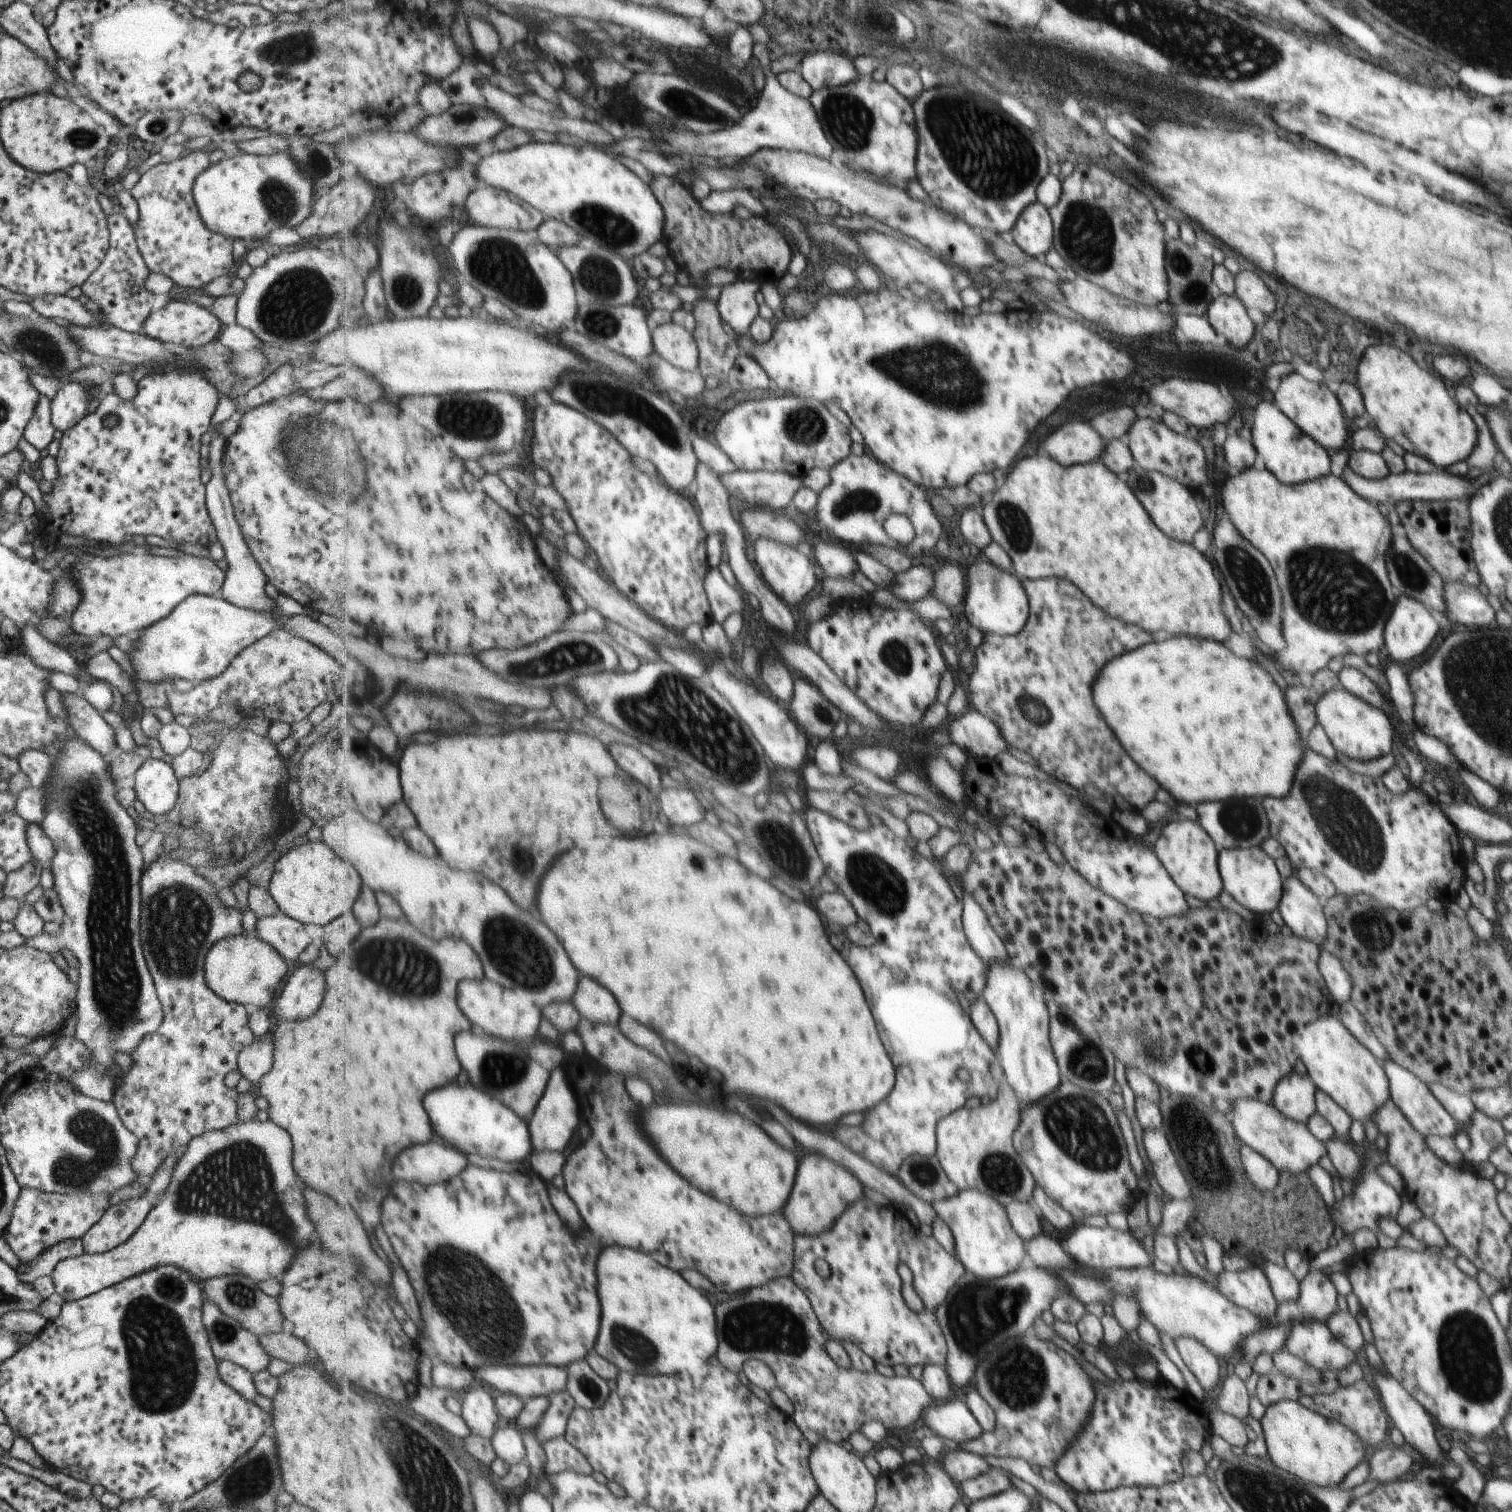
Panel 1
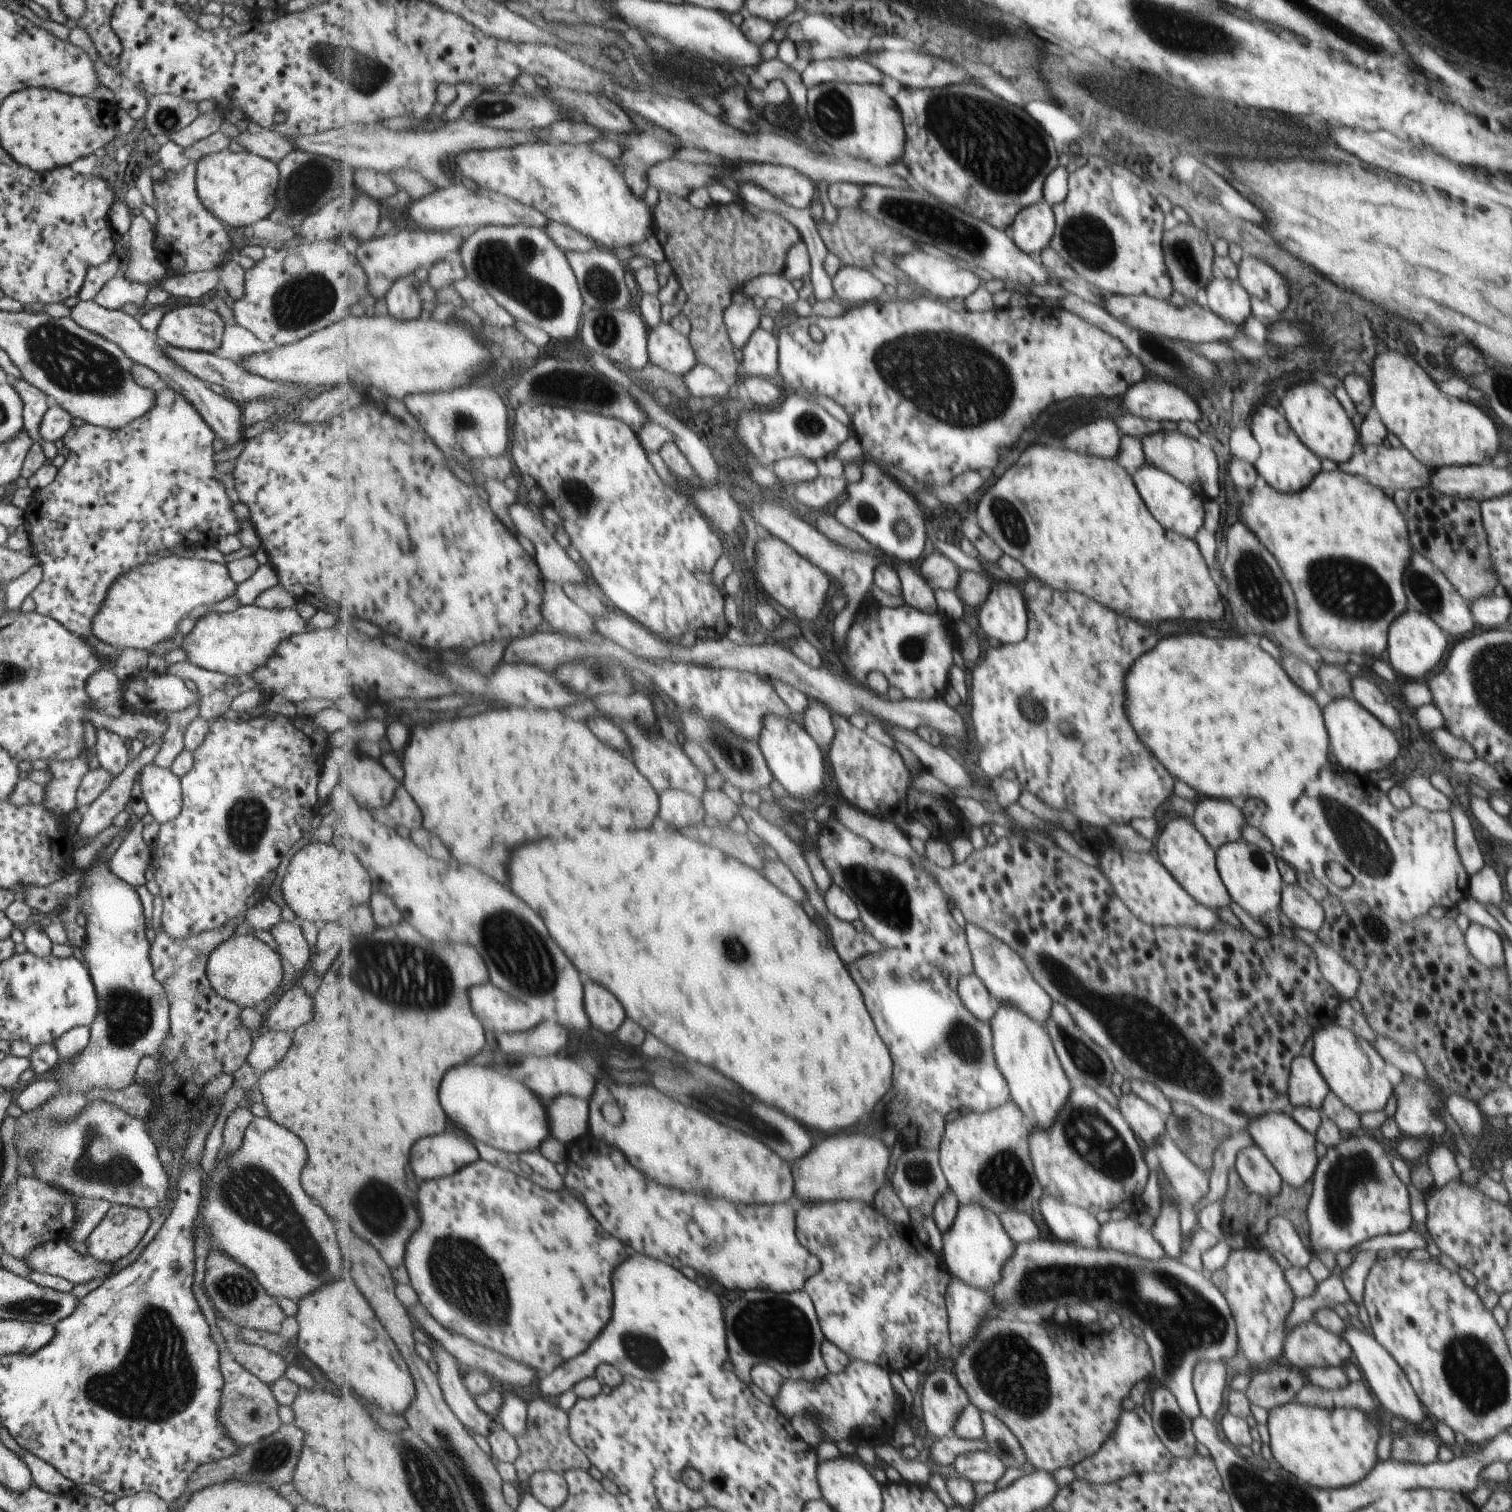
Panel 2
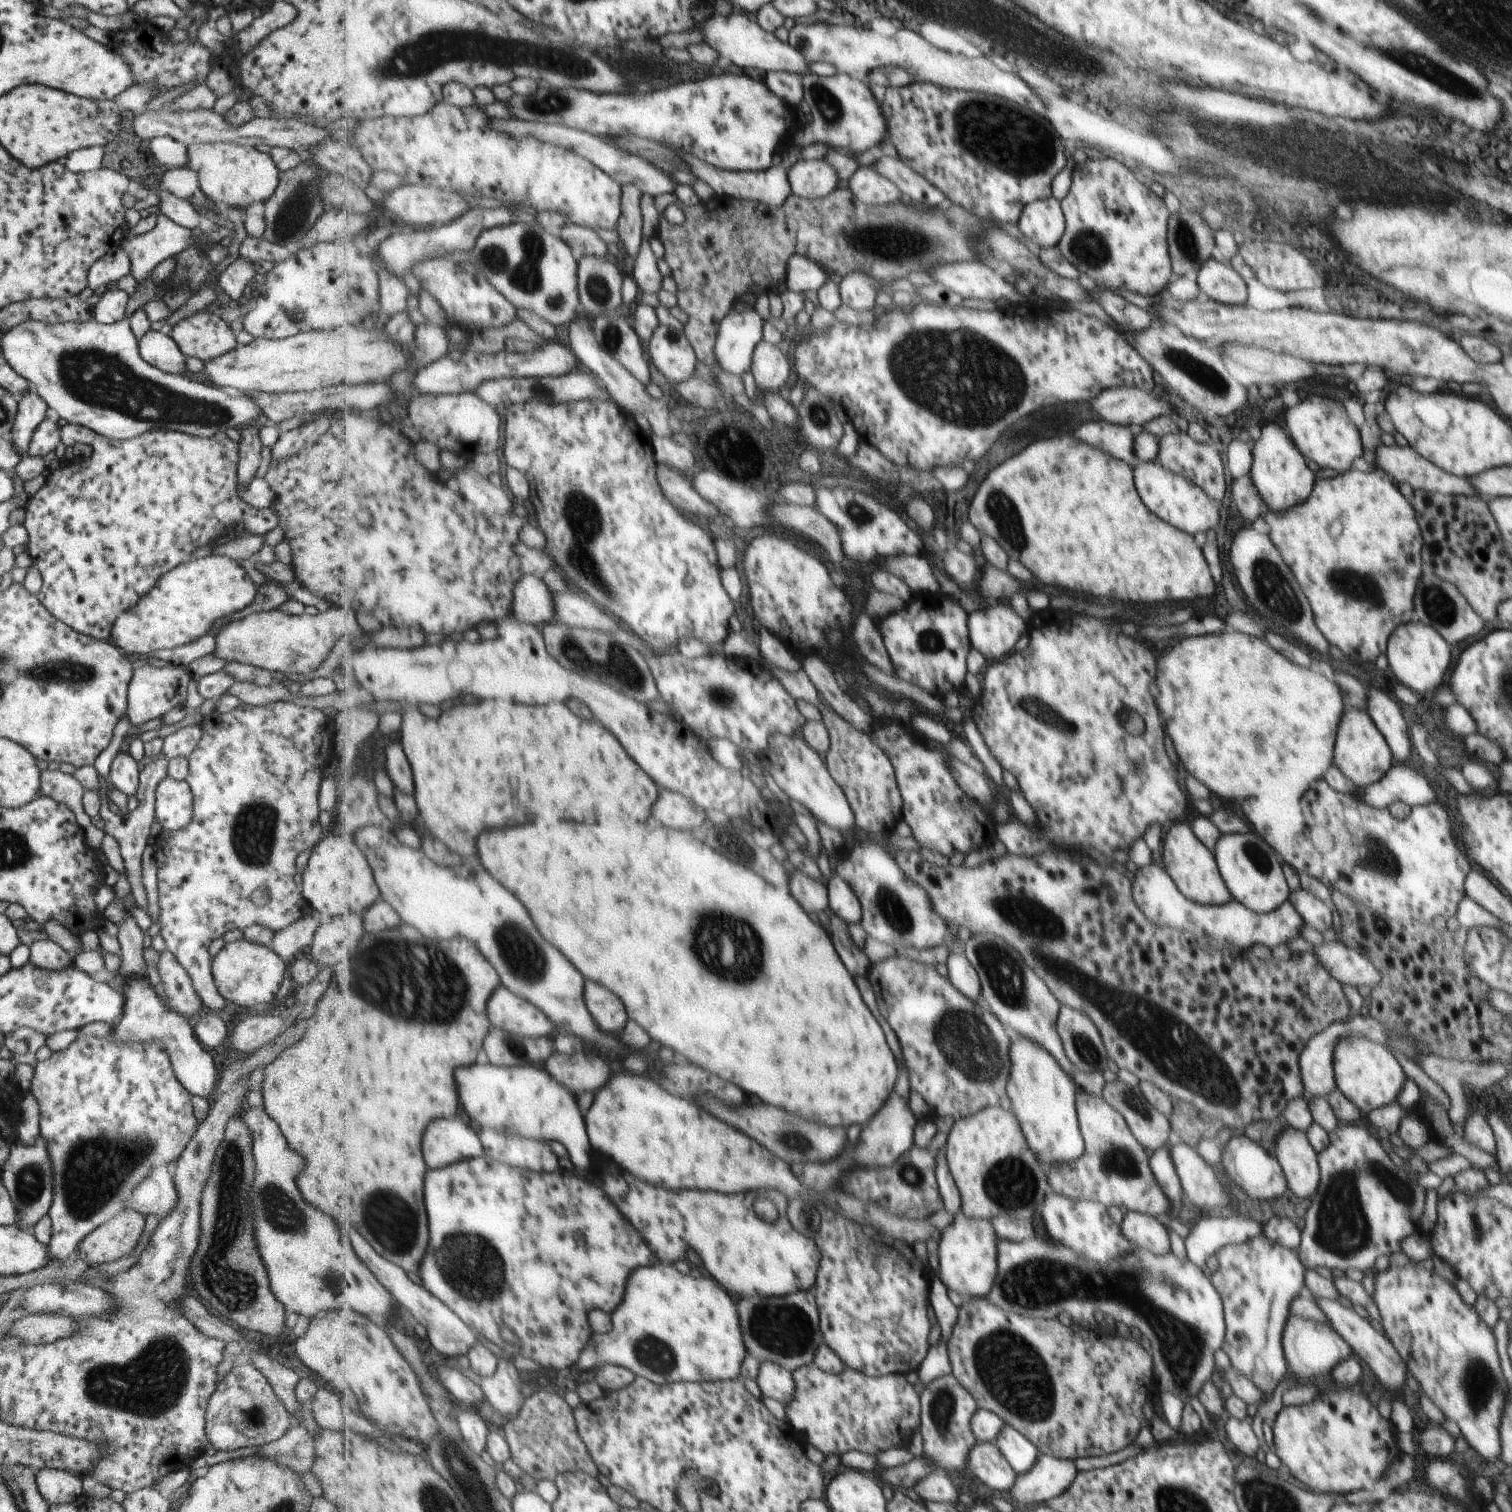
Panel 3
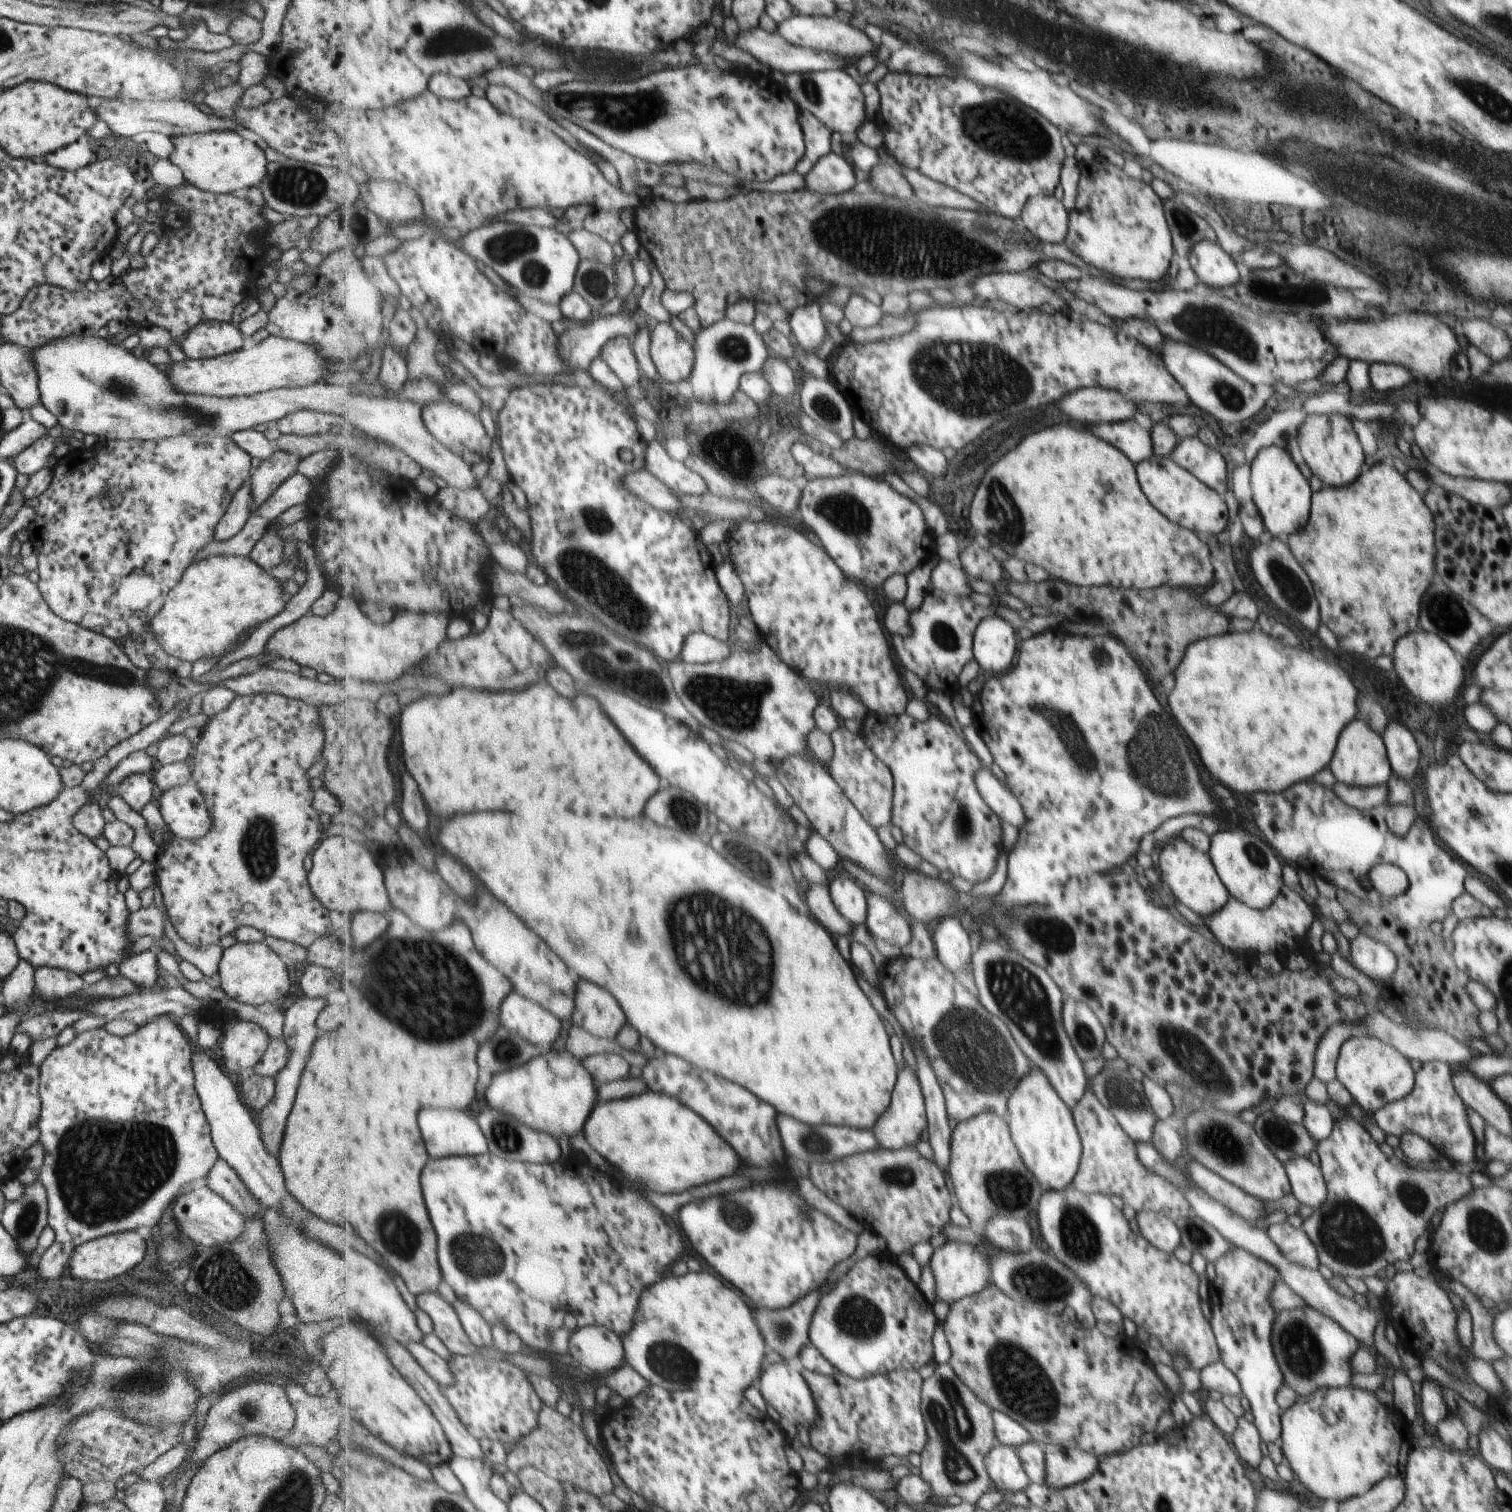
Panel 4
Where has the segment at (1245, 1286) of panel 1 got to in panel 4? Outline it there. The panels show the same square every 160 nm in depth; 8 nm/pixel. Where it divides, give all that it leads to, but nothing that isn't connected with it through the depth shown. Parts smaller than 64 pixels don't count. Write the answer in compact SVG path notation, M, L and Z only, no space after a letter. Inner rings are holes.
M1273 1223L1265 1230L1269 1240L1276 1244L1288 1263L1293 1263L1311 1270L1317 1269L1319 1261L1314 1244L1301 1228L1293 1228L1289 1223ZM1228 1242L1228 1248L1230 1251L1227 1251L1225 1254L1222 1254L1217 1260L1214 1262L1214 1271L1215 1271L1215 1282L1212 1282L1209 1286L1209 1300L1211 1304L1211 1316L1210 1319L1212 1320L1212 1327L1213 1332L1216 1333L1216 1341L1217 1341L1217 1348L1220 1348L1220 1355L1221 1355L1221 1362L1225 1365L1225 1368L1228 1368L1231 1372L1233 1372L1240 1381L1240 1388L1242 1390L1241 1396L1245 1396L1248 1400L1249 1408L1251 1410L1251 1414L1253 1416L1253 1424L1255 1428L1257 1428L1260 1439L1267 1444L1268 1442L1275 1442L1277 1438L1280 1437L1280 1413L1281 1410L1276 1403L1276 1392L1279 1390L1279 1387L1284 1384L1284 1378L1282 1377L1281 1369L1275 1360L1275 1355L1273 1354L1271 1348L1271 1324L1273 1324L1273 1320L1276 1318L1277 1312L1274 1311L1272 1304L1270 1303L1270 1292L1273 1290L1274 1283L1282 1282L1282 1278L1278 1273L1278 1270L1272 1265L1269 1264L1267 1261L1259 1261L1258 1256L1243 1250L1241 1247L1234 1245L1233 1243Z

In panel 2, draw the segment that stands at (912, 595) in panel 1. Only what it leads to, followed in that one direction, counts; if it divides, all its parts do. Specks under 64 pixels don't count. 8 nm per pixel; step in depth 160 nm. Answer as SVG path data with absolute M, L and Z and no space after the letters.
M935 551L921 566L924 580L933 590L956 590L960 579L960 569L947 556Z

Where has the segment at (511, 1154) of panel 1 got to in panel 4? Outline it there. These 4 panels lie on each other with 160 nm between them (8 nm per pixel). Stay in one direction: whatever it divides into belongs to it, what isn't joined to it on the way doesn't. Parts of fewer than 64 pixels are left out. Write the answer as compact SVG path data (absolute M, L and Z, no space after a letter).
M566 1048L551 1050L532 1058L519 1068L493 1075L484 1092L486 1100L480 1102L497 1112L516 1118L533 1130L547 1132L561 1140L583 1132L589 1114L599 1102L595 1084L599 1082L585 1068L582 1059L578 1059Z

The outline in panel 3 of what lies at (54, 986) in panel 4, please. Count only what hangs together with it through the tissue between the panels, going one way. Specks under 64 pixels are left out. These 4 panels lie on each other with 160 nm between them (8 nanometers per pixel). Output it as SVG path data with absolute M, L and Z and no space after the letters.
M50 939L33 941L29 949L28 962L37 968L48 971L60 971L62 968L73 965L73 957L67 954L57 943Z

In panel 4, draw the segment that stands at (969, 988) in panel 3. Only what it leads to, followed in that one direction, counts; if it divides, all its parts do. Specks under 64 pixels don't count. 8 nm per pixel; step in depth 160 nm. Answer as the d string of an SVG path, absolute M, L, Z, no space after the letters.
M947 918L937 922L933 942L937 946L936 955L955 976L972 981L974 974L971 952L971 936L963 928L959 918Z

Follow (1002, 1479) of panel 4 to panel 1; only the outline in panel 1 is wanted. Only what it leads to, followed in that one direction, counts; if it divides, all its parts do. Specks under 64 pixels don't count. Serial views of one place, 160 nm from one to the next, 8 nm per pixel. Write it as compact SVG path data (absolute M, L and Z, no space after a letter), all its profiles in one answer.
M947 1450L942 1458L945 1470L958 1484L977 1478L993 1469L980 1455L963 1450Z

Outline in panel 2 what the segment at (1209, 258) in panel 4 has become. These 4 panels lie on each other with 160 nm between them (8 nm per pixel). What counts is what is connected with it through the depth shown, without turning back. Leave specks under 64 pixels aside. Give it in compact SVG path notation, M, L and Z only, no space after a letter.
M1224 276L1212 281L1204 288L1206 308L1226 323L1241 325L1250 315L1250 298L1236 281Z

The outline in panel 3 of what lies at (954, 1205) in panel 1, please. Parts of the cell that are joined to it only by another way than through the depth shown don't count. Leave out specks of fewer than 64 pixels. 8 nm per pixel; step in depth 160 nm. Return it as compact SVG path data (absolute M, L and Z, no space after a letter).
M963 1212L955 1216L954 1221L942 1230L939 1242L939 1276L943 1284L966 1300L986 1297L992 1291L1000 1270L998 1240L992 1220L968 1217Z

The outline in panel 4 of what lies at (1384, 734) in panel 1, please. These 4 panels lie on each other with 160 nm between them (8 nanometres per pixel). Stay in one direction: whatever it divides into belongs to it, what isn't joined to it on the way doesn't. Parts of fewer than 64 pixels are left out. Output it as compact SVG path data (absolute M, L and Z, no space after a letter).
M1359 717L1350 720L1340 732L1336 752L1329 763L1329 770L1336 782L1358 787L1370 787L1388 782L1387 778L1392 776L1391 764L1387 762L1386 748L1383 748L1384 742L1381 742L1381 739L1364 720Z

